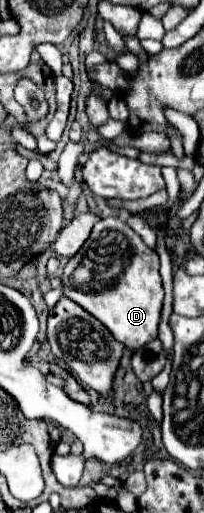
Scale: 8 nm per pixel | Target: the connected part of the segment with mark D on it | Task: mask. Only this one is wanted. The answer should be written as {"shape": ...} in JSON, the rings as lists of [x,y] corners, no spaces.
{"shape":[[[117,217],[101,219],[85,245],[69,259],[63,269],[63,293],[97,317],[113,337],[129,349],[139,349],[157,337],[165,295],[159,275],[159,257]]]}

